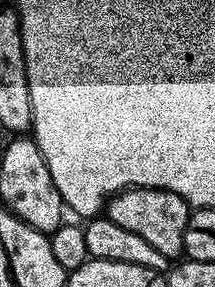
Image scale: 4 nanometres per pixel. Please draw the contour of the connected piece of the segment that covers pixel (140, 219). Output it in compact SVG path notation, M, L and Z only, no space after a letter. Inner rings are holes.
M127 187L120 195L114 195L107 204L108 219L115 221L115 225L122 229L143 237L147 245L159 249L159 253L163 253L163 257L170 261L176 260L184 252L190 214L191 208L183 201L183 197L154 187Z

